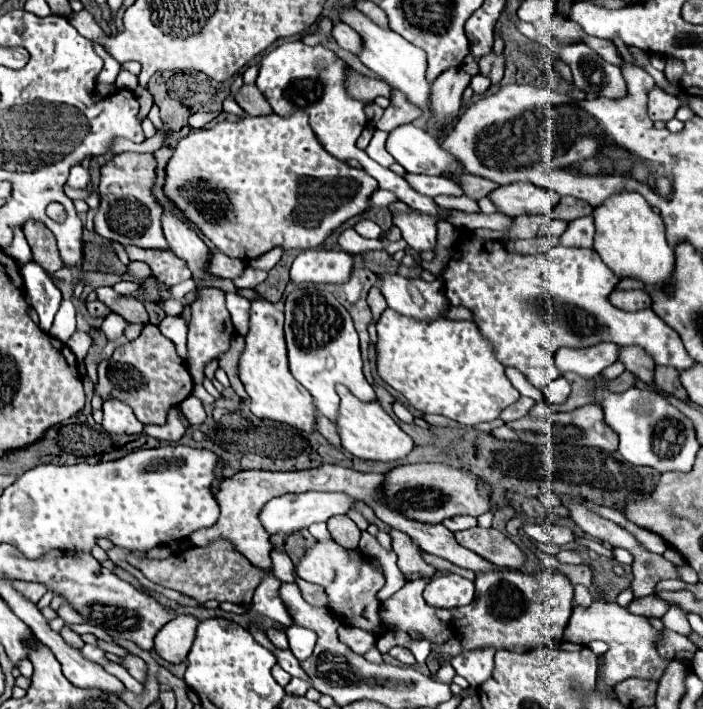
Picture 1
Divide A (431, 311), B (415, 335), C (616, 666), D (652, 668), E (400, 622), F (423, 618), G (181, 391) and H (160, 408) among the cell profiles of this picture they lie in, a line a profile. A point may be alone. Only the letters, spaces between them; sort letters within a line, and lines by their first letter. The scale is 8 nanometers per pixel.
A
B
C D
E F
G H

